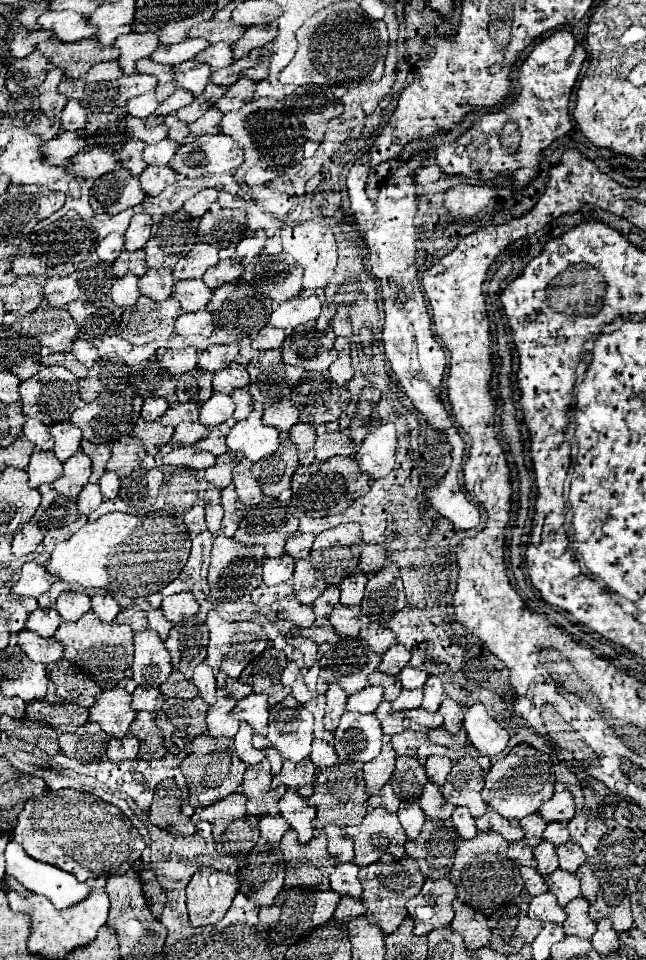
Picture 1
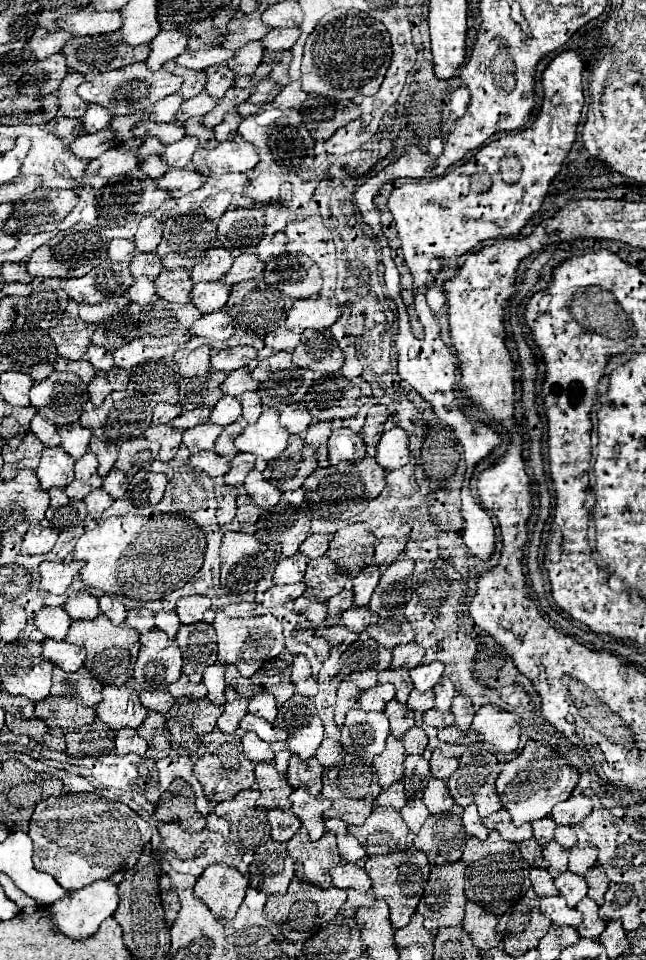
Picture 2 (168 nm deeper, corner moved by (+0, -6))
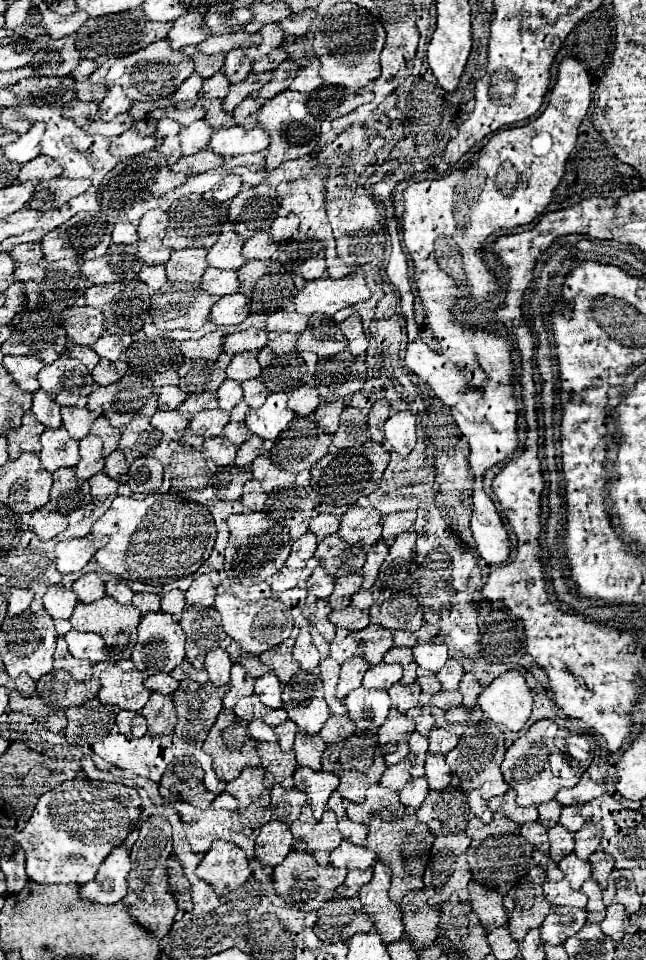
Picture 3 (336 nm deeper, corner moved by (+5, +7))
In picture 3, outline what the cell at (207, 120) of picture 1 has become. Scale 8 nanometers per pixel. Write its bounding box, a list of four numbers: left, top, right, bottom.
[234,97,264,127]

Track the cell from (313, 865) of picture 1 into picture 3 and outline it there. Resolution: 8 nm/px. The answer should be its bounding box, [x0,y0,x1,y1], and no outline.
[290,805,342,865]

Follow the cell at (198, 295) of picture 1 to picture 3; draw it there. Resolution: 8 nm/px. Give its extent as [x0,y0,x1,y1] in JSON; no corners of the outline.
[202,269,240,297]

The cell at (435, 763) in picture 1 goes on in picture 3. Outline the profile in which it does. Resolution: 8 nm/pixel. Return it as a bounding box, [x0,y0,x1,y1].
[428,729,458,755]

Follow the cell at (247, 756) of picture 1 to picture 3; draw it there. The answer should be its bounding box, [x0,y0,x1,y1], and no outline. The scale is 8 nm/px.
[248,719,278,741]

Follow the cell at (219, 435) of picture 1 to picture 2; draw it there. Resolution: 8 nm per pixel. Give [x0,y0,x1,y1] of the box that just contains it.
[215,424,241,458]

